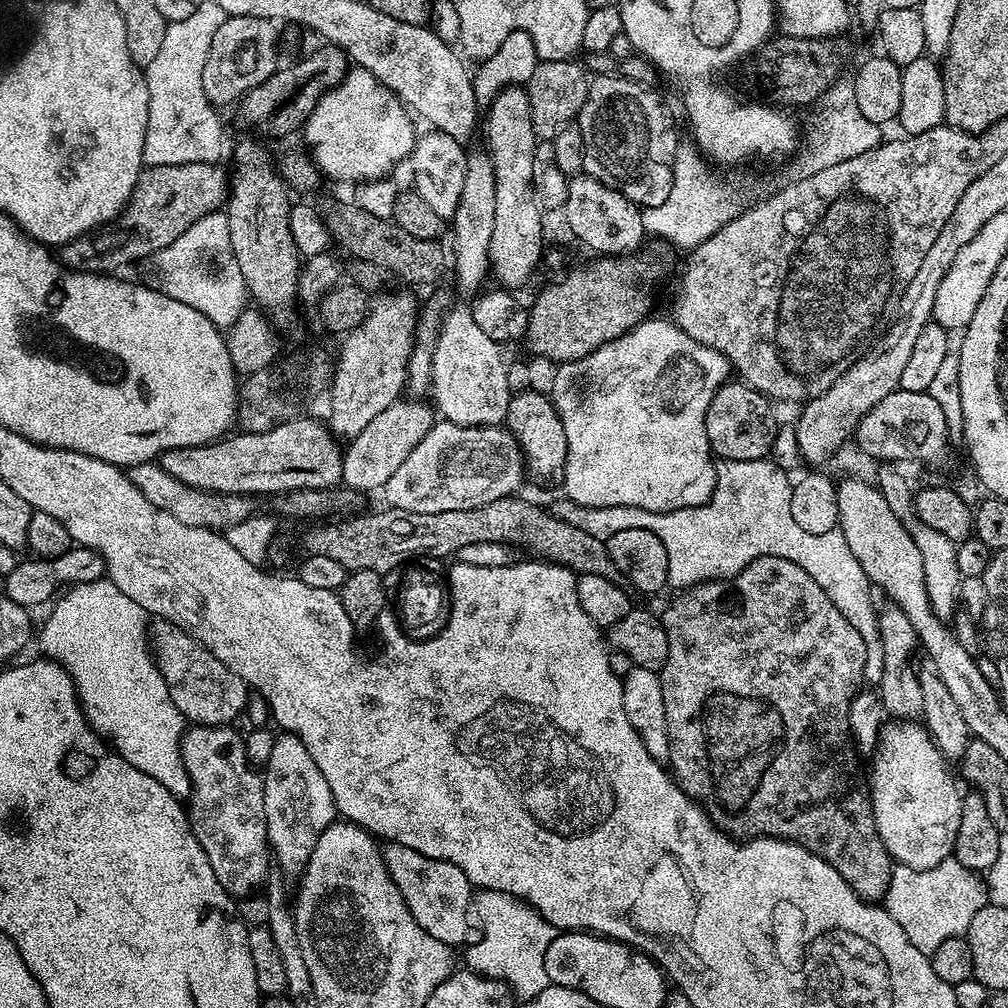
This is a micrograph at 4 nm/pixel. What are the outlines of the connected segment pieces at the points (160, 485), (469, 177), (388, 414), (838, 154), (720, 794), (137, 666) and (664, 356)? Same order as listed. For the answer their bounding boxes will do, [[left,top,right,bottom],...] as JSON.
[[126,460,252,530],[450,154,496,294],[340,398,434,494],[794,79,882,176],[659,556,894,902],[38,578,192,798],[550,318,730,512]]

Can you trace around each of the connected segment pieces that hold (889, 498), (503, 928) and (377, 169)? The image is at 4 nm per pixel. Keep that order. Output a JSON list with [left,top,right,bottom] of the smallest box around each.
[[874,462,962,622],[463,889,557,1001],[302,67,418,181]]

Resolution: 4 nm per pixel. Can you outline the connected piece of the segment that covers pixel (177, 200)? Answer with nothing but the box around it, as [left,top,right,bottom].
[58,162,230,274]

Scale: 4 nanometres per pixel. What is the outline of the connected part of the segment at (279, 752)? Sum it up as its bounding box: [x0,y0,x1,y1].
[262,733,336,877]

